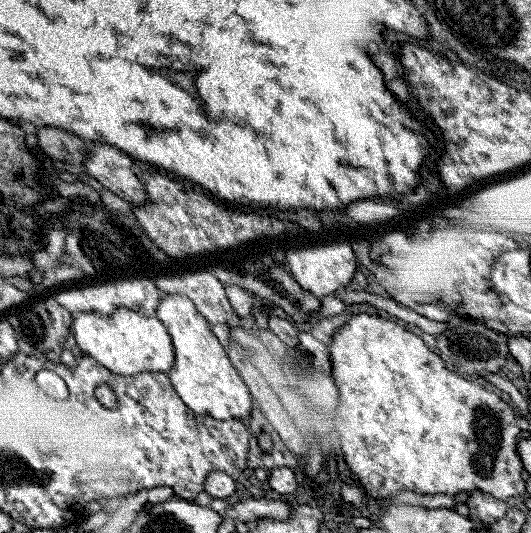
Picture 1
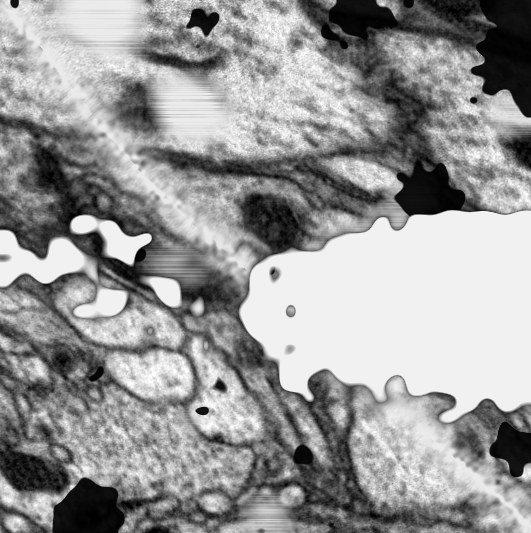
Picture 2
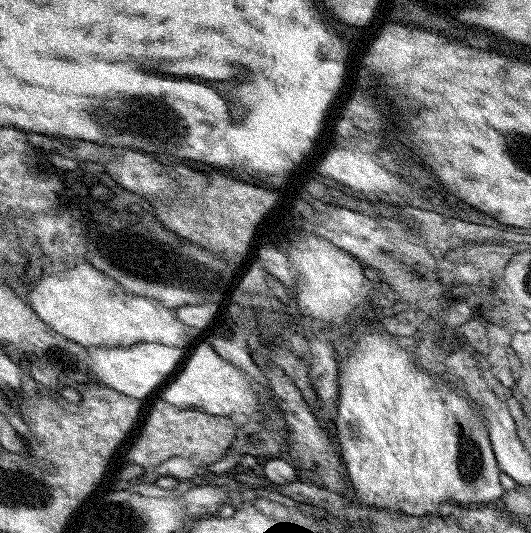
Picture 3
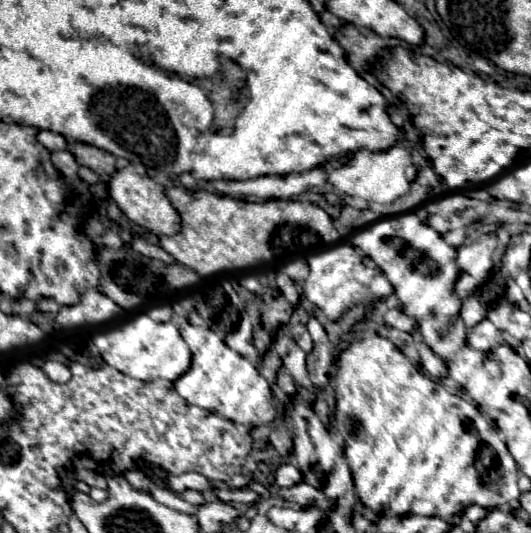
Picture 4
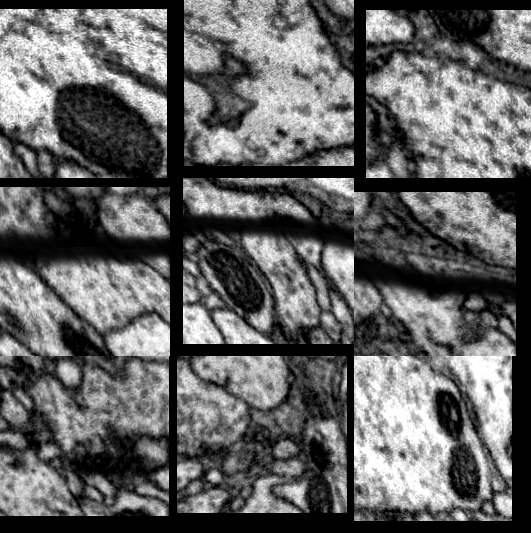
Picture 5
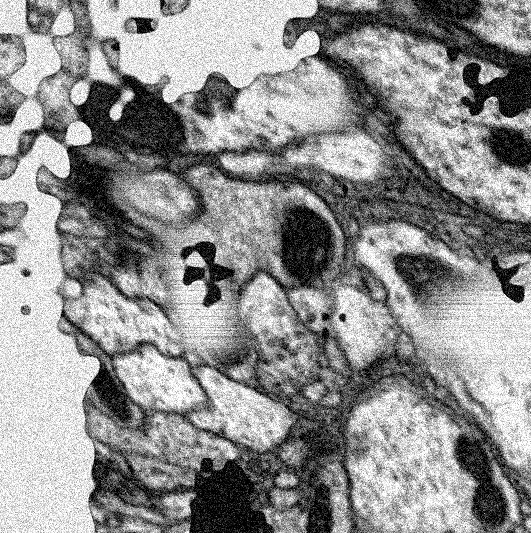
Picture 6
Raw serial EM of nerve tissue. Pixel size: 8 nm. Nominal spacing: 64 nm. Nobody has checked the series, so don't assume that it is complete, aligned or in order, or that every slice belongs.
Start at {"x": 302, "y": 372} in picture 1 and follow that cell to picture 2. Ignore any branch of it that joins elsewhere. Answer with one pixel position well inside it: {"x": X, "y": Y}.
{"x": 330, "y": 398}

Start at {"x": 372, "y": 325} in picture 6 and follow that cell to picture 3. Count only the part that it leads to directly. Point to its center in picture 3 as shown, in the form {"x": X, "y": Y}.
{"x": 333, "y": 286}

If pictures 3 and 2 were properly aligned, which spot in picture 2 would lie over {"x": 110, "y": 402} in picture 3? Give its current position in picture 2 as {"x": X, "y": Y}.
{"x": 123, "y": 403}

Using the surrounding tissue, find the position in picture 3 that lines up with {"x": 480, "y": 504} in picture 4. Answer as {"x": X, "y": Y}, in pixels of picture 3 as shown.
{"x": 463, "y": 504}

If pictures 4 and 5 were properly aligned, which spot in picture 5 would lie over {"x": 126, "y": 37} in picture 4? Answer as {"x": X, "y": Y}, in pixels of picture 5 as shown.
{"x": 100, "y": 43}

